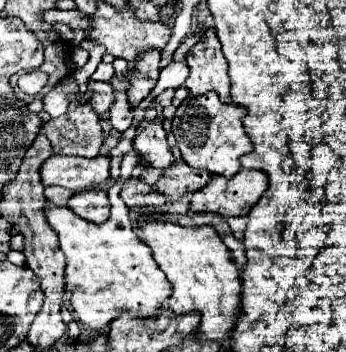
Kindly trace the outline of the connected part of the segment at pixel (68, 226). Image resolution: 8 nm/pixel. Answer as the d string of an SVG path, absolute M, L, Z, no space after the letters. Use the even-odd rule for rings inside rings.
M116 184L116 202L104 226L96 226L64 206L46 210L48 224L58 232L60 248L66 254L66 290L72 292L72 310L92 332L104 330L120 312L130 312L136 318L156 318L172 294L172 284L152 258L152 250L136 236L130 210L118 194L120 186Z

